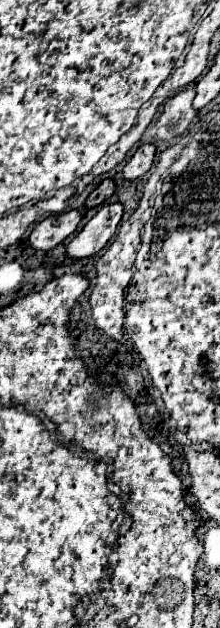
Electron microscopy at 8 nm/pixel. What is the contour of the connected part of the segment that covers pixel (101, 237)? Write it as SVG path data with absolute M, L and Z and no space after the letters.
M120 203L104 205L86 223L86 227L70 241L68 255L82 259L82 257L92 257L94 253L98 253L110 241L110 237L116 233L122 213L124 213L124 207Z

